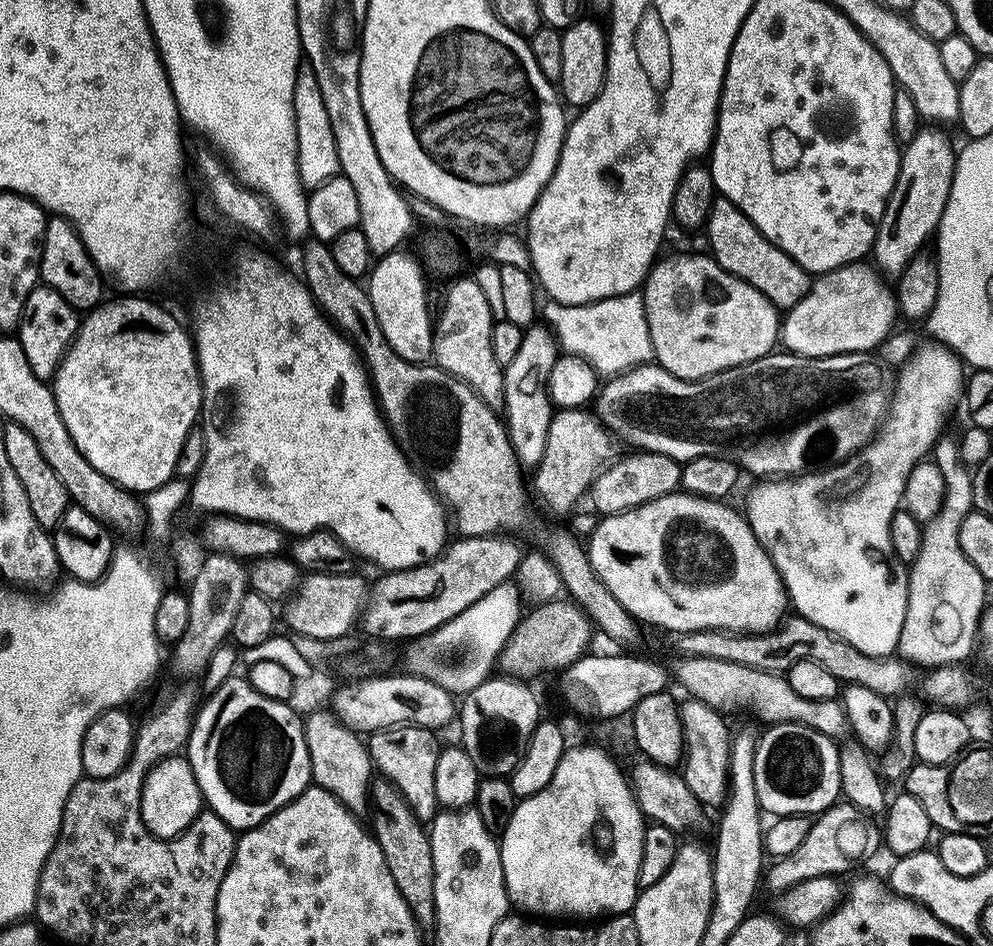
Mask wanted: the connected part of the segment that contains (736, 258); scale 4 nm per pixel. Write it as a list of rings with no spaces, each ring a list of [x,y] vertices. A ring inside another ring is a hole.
[[[717,199],[706,229],[712,243],[711,255],[734,278],[754,286],[778,310],[791,310],[806,299],[814,283],[813,277],[794,258],[790,258],[776,244],[770,243],[729,200]]]

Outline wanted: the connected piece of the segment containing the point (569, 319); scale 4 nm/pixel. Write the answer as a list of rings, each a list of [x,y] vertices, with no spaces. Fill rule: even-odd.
[[[641,293],[600,300],[584,307],[566,307],[550,302],[542,310],[545,323],[555,333],[561,349],[587,361],[604,378],[615,378],[633,368],[644,367],[653,361],[653,340],[645,317],[645,302]]]

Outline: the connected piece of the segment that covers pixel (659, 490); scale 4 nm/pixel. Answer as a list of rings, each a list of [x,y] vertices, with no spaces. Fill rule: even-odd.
[[[640,452],[617,459],[604,473],[597,478],[592,486],[590,501],[601,513],[601,517],[617,516],[635,508],[646,506],[650,502],[658,502],[658,498],[675,496],[681,491],[680,479],[684,473],[681,461],[666,458],[662,454]]]

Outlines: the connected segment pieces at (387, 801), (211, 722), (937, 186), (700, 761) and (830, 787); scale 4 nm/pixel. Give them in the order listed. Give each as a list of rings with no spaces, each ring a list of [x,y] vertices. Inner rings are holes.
[[[380,778],[373,783],[370,801],[374,835],[386,854],[386,866],[398,882],[398,890],[410,906],[421,929],[432,930],[436,927],[436,894],[434,892],[434,850],[432,837],[425,821],[416,817],[414,810],[402,798],[402,794],[386,779]]]
[[[244,678],[228,680],[216,694],[207,699],[195,721],[186,759],[192,763],[205,805],[217,812],[223,823],[239,826],[263,824],[278,810],[294,802],[307,788],[313,787],[310,750],[304,733],[305,721],[300,720],[291,703],[262,698]]]
[[[921,130],[916,133],[915,138],[907,145],[900,161],[900,177],[896,183],[896,189],[892,195],[892,201],[880,223],[880,233],[876,236],[876,247],[874,249],[875,267],[885,277],[900,278],[910,266],[917,255],[923,253],[928,247],[928,239],[935,237],[940,230],[940,223],[946,214],[946,206],[950,202],[950,194],[956,177],[956,161],[958,159],[957,149],[952,149],[952,144],[943,136],[940,130]]]
[[[689,699],[687,703],[688,705],[683,705],[681,713],[686,741],[686,763],[683,765],[685,768],[682,768],[682,775],[700,801],[707,801],[707,796],[723,801],[729,793],[733,733],[728,733],[728,724],[724,721],[727,719],[709,704],[693,699]]]
[[[773,724],[756,745],[757,796],[761,809],[772,818],[804,816],[819,818],[841,803],[843,790],[840,773],[840,750],[837,743],[803,724]]]

